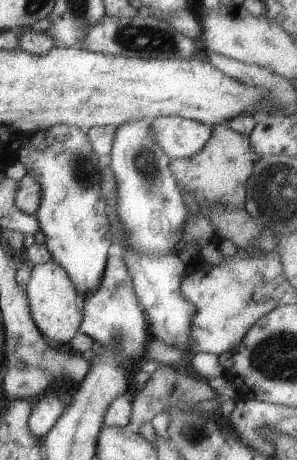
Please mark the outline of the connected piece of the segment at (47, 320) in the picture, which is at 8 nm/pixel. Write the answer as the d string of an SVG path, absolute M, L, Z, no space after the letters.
M53 260L34 265L26 293L33 320L46 338L60 344L68 344L73 336L80 332L84 313L83 299L62 266Z

